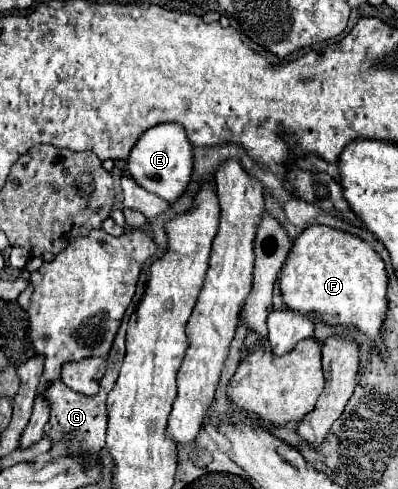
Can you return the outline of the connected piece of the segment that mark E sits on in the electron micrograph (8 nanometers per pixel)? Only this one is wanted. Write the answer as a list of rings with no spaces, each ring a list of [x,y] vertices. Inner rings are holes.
[[[163,123],[147,129],[135,147],[131,149],[131,155],[127,159],[129,175],[149,193],[159,195],[161,199],[173,203],[177,197],[183,195],[191,171],[193,171],[193,155],[191,155],[191,143],[187,141],[187,135],[181,125],[177,123]]]

